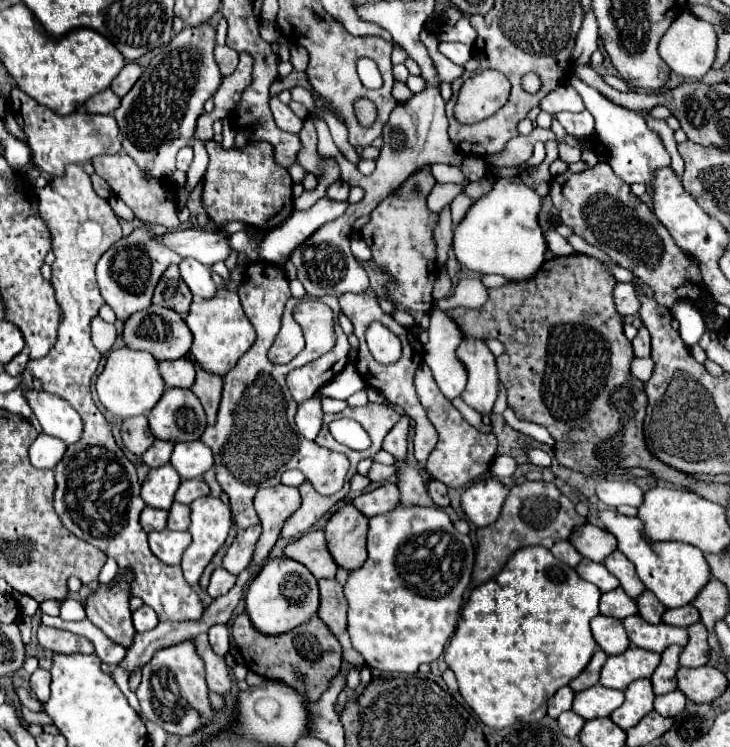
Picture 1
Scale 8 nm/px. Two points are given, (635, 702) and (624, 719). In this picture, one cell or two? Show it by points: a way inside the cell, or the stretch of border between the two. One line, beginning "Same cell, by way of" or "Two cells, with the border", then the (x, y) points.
Same cell, by way of (629, 712)

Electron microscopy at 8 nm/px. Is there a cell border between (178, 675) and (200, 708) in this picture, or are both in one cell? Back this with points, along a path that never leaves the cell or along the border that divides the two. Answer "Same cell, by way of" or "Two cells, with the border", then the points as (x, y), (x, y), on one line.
Same cell, by way of (187, 692)

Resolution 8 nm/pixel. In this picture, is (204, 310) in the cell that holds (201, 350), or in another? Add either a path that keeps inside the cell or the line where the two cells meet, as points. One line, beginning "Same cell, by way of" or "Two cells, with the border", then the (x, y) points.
Same cell, by way of (201, 340)

